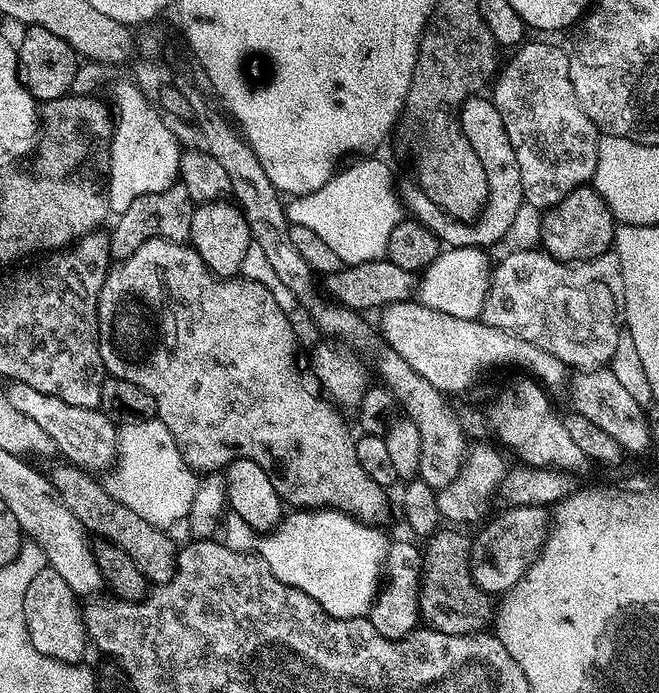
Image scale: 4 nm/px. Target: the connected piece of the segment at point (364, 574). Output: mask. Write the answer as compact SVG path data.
M292 510L273 531L258 535L238 514L229 511L222 521L222 540L239 552L255 552L263 558L266 566L270 566L270 570L274 570L279 580L302 590L302 594L310 594L310 598L314 598L314 602L318 602L326 614L349 620L367 617L378 595L382 573L386 568L389 537L384 537L378 529L372 527L376 526L339 510Z

